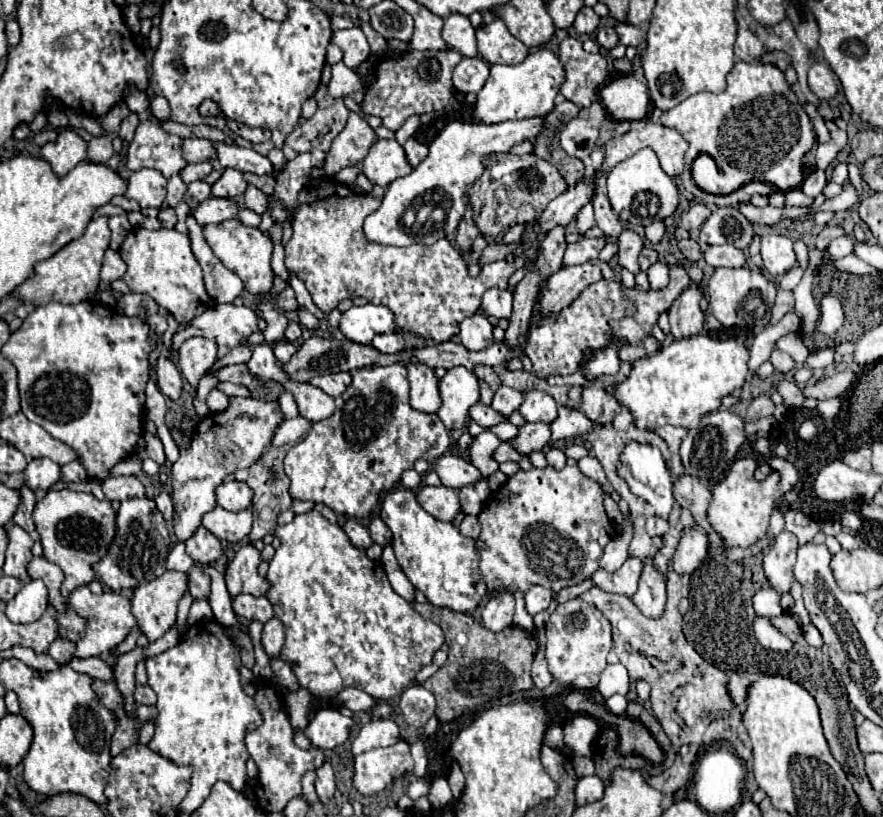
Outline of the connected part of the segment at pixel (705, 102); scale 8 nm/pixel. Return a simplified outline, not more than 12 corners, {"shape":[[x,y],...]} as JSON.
{"shape":[[737,61],[723,93],[661,123],[785,193],[803,183],[811,121],[775,65]]}

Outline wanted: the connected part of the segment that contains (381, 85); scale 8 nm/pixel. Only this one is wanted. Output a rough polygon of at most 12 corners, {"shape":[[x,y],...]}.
{"shape":[[455,49],[385,55],[361,101],[397,131],[441,111]]}

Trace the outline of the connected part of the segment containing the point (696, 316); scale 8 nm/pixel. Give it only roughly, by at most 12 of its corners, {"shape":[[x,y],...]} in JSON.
{"shape":[[691,283],[671,305],[675,339],[699,335],[703,287]]}

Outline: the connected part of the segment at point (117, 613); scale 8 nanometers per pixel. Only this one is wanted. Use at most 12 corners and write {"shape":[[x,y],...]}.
{"shape":[[89,587],[71,607],[89,619],[75,657],[107,655],[137,625],[131,601]]}

